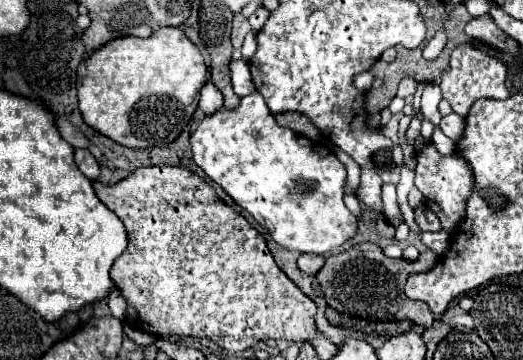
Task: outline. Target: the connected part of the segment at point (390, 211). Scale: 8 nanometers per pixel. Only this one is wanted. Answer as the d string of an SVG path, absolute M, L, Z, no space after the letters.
M384 184L382 187L383 213L388 222L397 227L404 222L398 204L396 204L396 188L392 184Z

